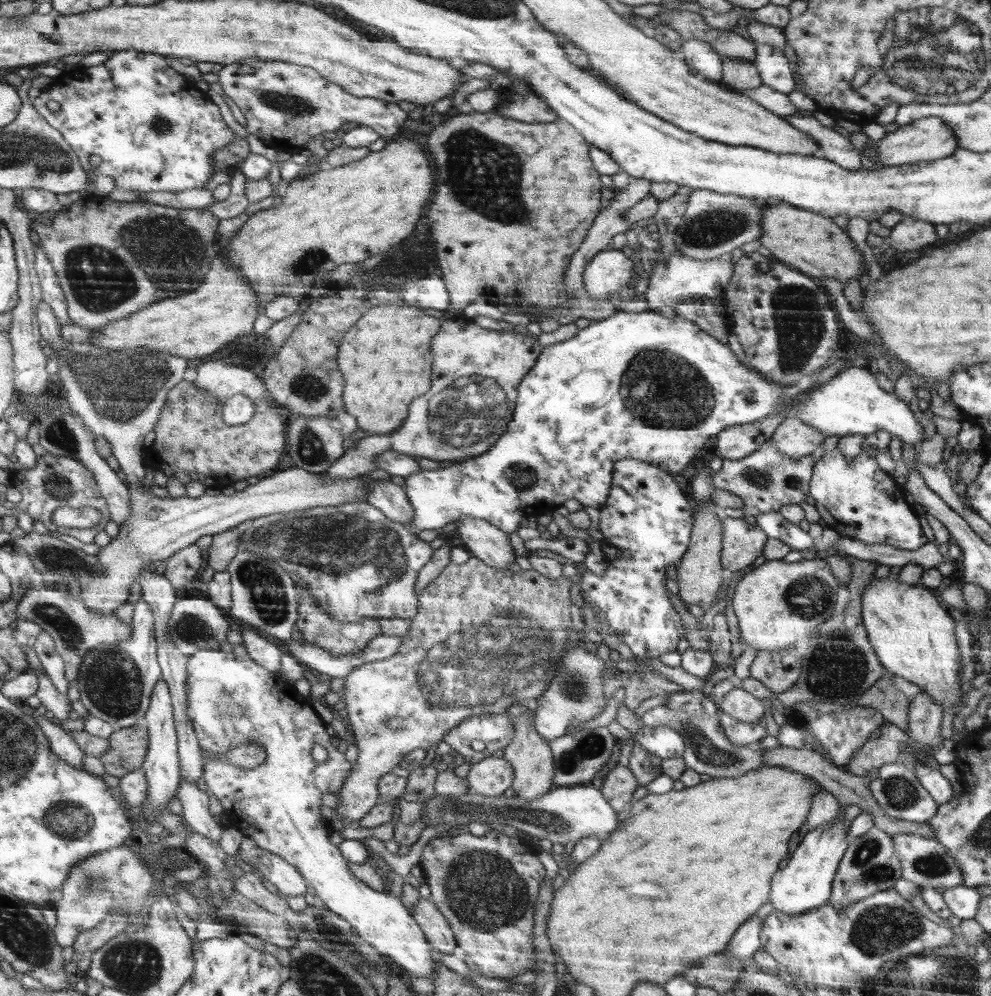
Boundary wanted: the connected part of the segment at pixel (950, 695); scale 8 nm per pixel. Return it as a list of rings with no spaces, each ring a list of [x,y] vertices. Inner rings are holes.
[[[890,577],[870,580],[862,592],[862,624],[866,627],[868,640],[873,646],[882,667],[904,680],[914,683],[936,705],[948,710],[960,704],[962,700],[962,686],[960,686],[960,652],[954,634],[954,620],[940,608],[938,600],[930,591],[922,592],[922,586],[908,586],[907,583]]]

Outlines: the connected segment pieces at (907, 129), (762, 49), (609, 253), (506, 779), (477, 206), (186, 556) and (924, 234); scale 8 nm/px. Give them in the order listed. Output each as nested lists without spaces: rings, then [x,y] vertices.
[[[932,116],[917,120],[911,125],[901,126],[894,132],[886,133],[875,144],[878,146],[876,152],[878,152],[878,162],[881,166],[904,166],[904,164],[947,158],[957,150],[959,141],[956,140],[956,134],[952,132],[950,126],[946,126],[940,118]]]
[[[756,43],[757,56],[754,64],[757,67],[761,81],[778,92],[790,94],[798,90],[797,81],[792,73],[789,60],[777,48],[768,44]]]
[[[603,249],[590,260],[590,263],[584,268],[584,289],[585,295],[592,300],[607,300],[607,295],[616,296],[616,290],[620,290],[622,286],[628,284],[634,264],[632,260],[628,260],[628,256],[622,251]]]
[[[492,756],[473,764],[467,780],[477,794],[499,797],[511,787],[515,773],[510,761]]]
[[[496,111],[472,112],[468,114],[460,113],[452,115],[450,120],[440,124],[430,136],[428,136],[428,149],[432,156],[436,156],[436,168],[440,170],[440,184],[436,188],[452,188],[452,190],[438,190],[433,196],[431,208],[428,208],[427,217],[432,228],[432,238],[436,240],[438,246],[438,263],[442,280],[448,289],[451,307],[444,311],[445,318],[453,318],[461,315],[466,305],[482,294],[492,294],[496,298],[509,298],[512,302],[530,302],[534,308],[544,308],[552,310],[558,308],[568,300],[566,287],[564,287],[564,274],[570,267],[572,256],[579,250],[580,245],[588,233],[588,228],[592,226],[596,214],[600,212],[602,206],[602,186],[600,186],[600,176],[592,166],[591,156],[588,156],[588,142],[583,133],[575,129],[569,122],[559,118],[554,122],[528,123],[520,120],[512,120],[506,116],[497,114]]]
[[[192,544],[167,561],[164,576],[167,576],[176,587],[186,586],[200,574],[202,562],[202,550],[196,544]]]
[[[905,217],[896,227],[892,227],[892,234],[885,240],[885,245],[904,250],[918,250],[922,246],[934,244],[938,240],[935,224]]]

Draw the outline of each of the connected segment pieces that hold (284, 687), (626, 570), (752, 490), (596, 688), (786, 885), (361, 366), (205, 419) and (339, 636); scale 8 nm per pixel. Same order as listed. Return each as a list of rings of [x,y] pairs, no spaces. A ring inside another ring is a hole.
[[[202,650],[189,658],[188,666],[191,673],[189,714],[201,746],[204,751],[209,752],[211,762],[217,762],[206,768],[205,778],[210,793],[223,802],[228,823],[238,828],[245,837],[256,840],[260,848],[278,854],[288,864],[296,866],[298,872],[306,879],[311,893],[316,894],[332,912],[345,918],[358,935],[368,941],[380,955],[391,958],[398,966],[405,968],[410,976],[434,980],[436,974],[434,974],[431,954],[435,951],[412,912],[402,904],[400,897],[394,896],[387,890],[380,891],[372,888],[371,885],[361,881],[348,868],[348,860],[340,854],[338,846],[330,844],[328,840],[326,834],[328,826],[320,818],[322,804],[318,802],[322,800],[324,794],[337,794],[342,790],[353,765],[341,750],[335,749],[330,744],[330,736],[326,734],[324,728],[325,723],[312,709],[310,698],[292,700],[298,698],[296,690],[288,688],[290,684],[286,684],[278,672],[268,671],[249,656],[236,656],[222,650]],[[248,742],[262,744],[266,750],[267,758],[260,766],[252,770],[244,770],[225,760],[227,752]],[[315,743],[322,745],[327,751],[328,756],[324,763],[314,762],[312,748]]]
[[[624,459],[615,464],[611,492],[599,510],[601,529],[612,526],[612,532],[618,532],[618,538],[610,538],[610,545],[617,547],[620,558],[608,560],[602,575],[580,568],[583,600],[598,616],[598,622],[612,628],[637,658],[656,658],[676,651],[686,630],[666,590],[666,568],[676,566],[690,544],[694,520],[686,494],[658,465]]]
[[[768,438],[762,447],[740,460],[723,458],[720,472],[709,470],[710,482],[714,489],[728,490],[739,496],[743,502],[744,514],[758,516],[760,513],[778,511],[781,506],[796,503],[797,505],[809,496],[809,486],[814,467],[813,456],[804,456],[796,462],[780,454]]]
[[[574,644],[570,652],[560,660],[560,666],[557,678],[545,692],[545,696],[536,701],[538,714],[533,718],[535,730],[543,740],[548,741],[566,734],[564,730],[573,720],[589,720],[598,717],[608,701],[603,697],[602,672],[610,667],[618,667],[618,664],[610,659],[602,664],[602,659],[598,660],[598,655],[589,652],[584,646]]]
[[[841,812],[841,816],[830,827],[812,828],[805,834],[804,840],[797,846],[792,856],[789,856],[788,863],[772,877],[769,901],[775,910],[788,916],[800,916],[828,903],[840,859],[850,846],[851,837],[844,828]]]
[[[374,306],[338,348],[338,368],[346,380],[343,388],[345,412],[356,417],[358,428],[368,435],[388,434],[404,423],[408,404],[430,388],[430,340],[442,328],[440,316],[418,307]]]
[[[184,380],[179,386],[176,386],[171,392],[168,403],[164,406],[162,418],[156,426],[157,441],[148,450],[148,468],[151,471],[162,471],[168,478],[177,477],[182,484],[198,481],[207,487],[216,488],[224,492],[236,482],[245,480],[250,477],[258,477],[266,473],[270,468],[278,464],[284,448],[286,448],[286,426],[274,414],[275,409],[270,408],[266,412],[255,413],[246,424],[238,426],[228,426],[224,420],[224,402],[218,400],[218,396],[210,394],[204,388],[198,388],[194,382]]]
[[[299,588],[297,595],[299,596],[300,611],[299,611],[299,631],[304,636],[304,640],[308,643],[314,643],[326,651],[332,651],[334,655],[346,655],[348,653],[356,653],[360,649],[366,647],[368,643],[376,637],[380,632],[377,618],[368,618],[358,620],[358,622],[340,622],[334,620],[332,616],[328,616],[328,612],[324,612],[318,604],[314,604],[314,598],[308,596],[304,592],[304,588]]]

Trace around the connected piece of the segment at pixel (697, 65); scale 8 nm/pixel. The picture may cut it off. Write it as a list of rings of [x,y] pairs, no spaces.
[[[698,39],[685,41],[680,51],[688,64],[694,66],[696,74],[704,75],[705,79],[721,82],[722,78],[722,58],[717,54],[712,45]]]

